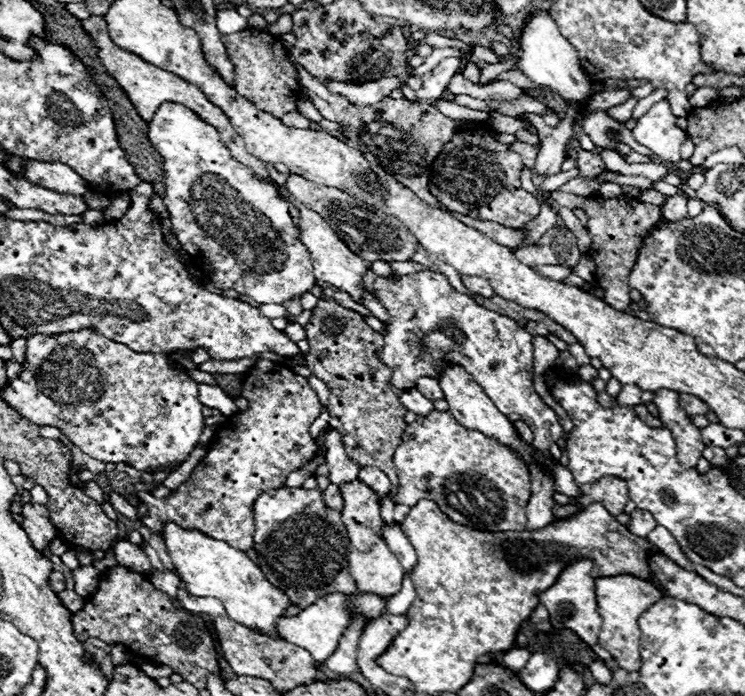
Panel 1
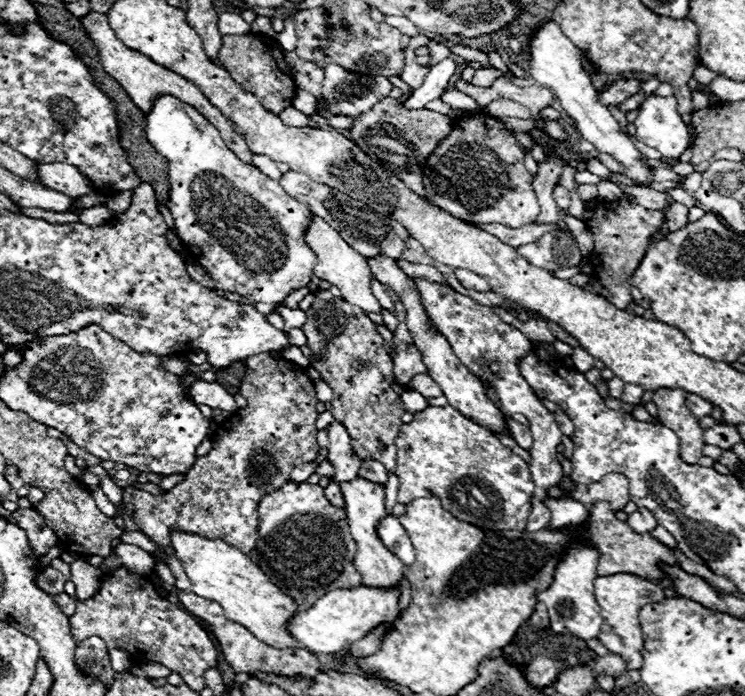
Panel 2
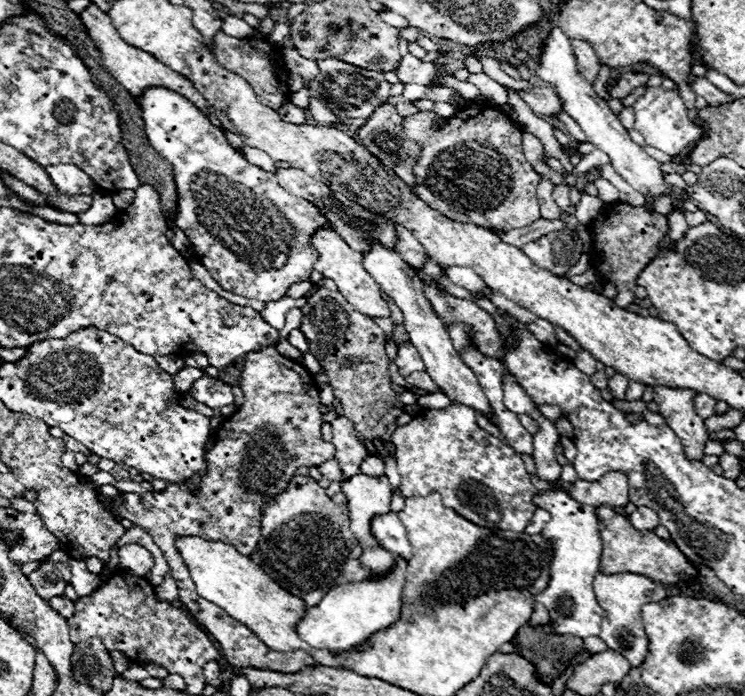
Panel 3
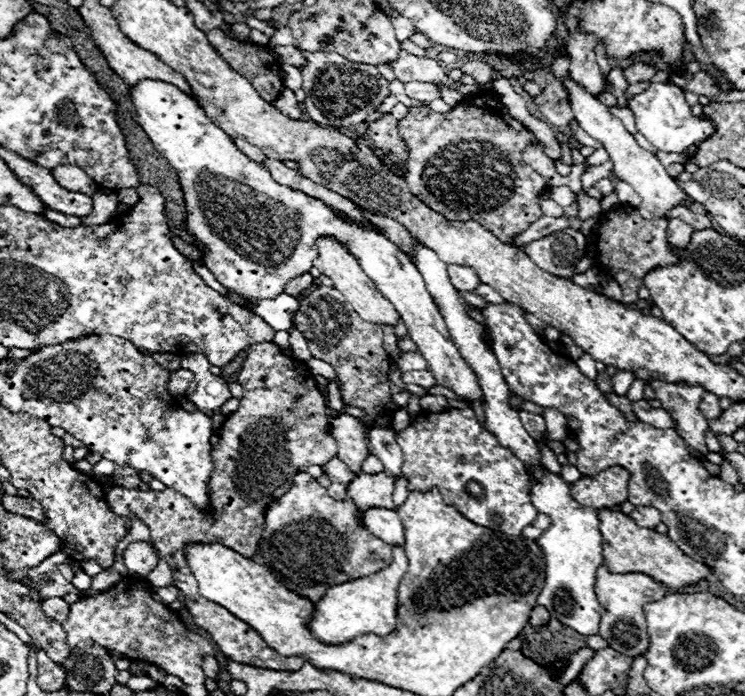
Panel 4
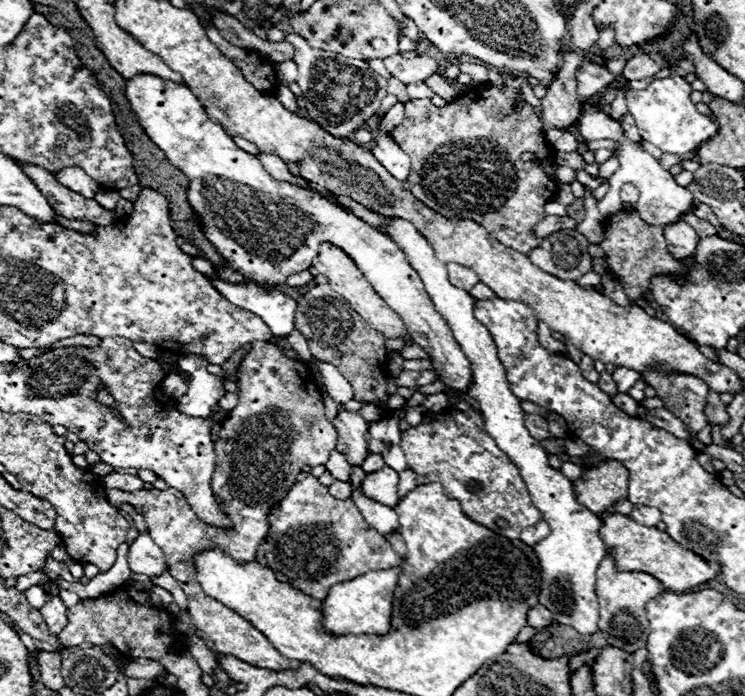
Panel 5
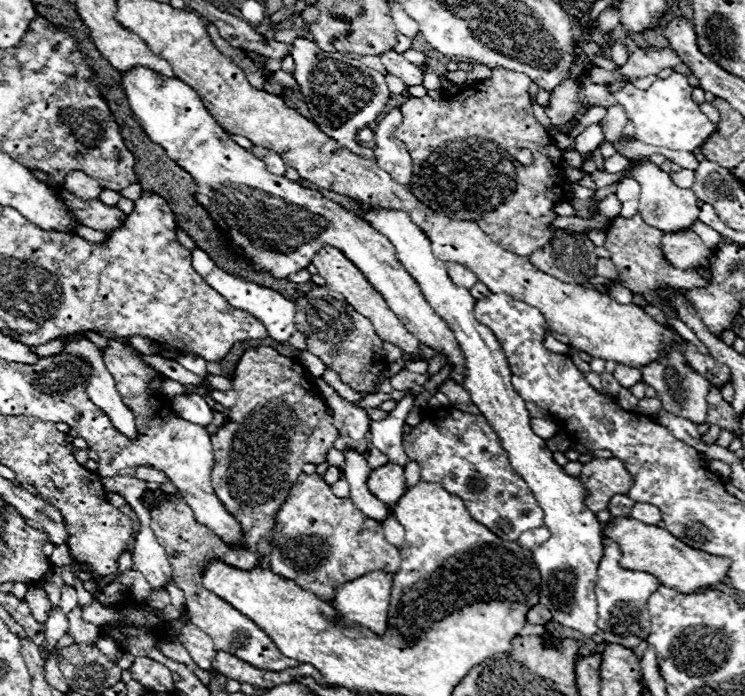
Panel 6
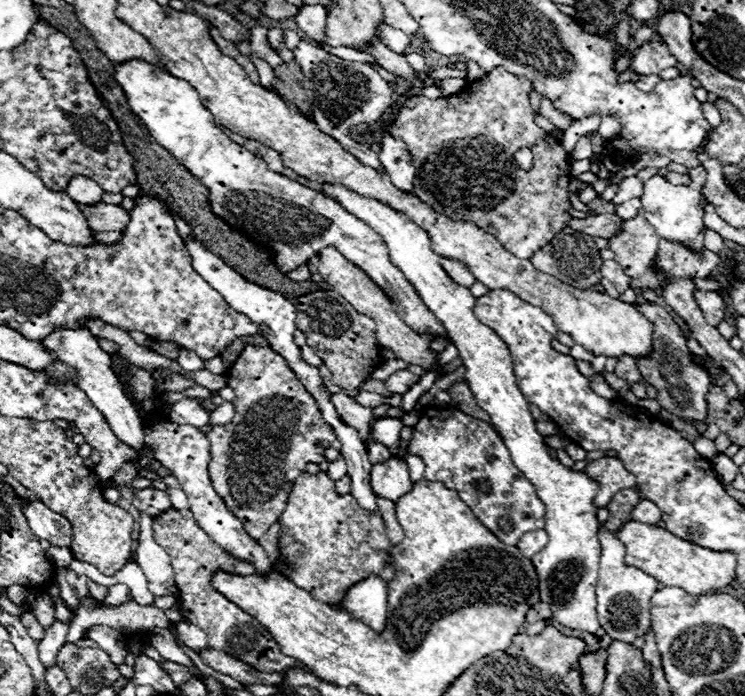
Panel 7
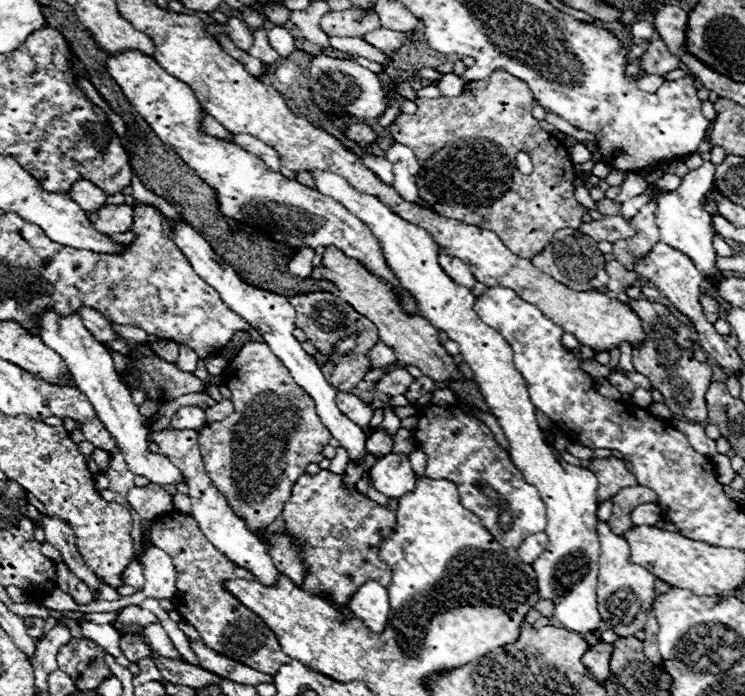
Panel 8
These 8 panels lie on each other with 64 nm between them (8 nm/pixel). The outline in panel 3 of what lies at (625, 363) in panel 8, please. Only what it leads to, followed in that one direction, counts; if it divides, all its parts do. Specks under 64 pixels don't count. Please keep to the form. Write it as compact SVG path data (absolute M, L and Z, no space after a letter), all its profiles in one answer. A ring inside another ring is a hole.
M614 374L614 376L608 380L608 390L610 390L610 394L612 394L614 398L618 398L618 400L622 400L622 396L626 394L626 388L628 388L628 380L626 380L624 376Z

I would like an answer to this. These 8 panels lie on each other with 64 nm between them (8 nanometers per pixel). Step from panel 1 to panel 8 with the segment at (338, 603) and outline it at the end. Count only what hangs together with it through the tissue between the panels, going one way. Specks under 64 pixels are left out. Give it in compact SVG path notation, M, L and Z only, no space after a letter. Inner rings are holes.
M370 580L354 592L346 608L352 612L354 618L362 620L370 630L382 632L386 628L390 614L388 590L380 582Z

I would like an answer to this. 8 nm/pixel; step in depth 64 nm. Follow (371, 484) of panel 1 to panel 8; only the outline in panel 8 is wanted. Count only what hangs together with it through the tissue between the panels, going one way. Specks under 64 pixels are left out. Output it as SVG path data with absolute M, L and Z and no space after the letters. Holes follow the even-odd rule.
M372 432L366 440L366 450L368 450L368 454L384 458L386 454L392 452L392 438L384 432Z

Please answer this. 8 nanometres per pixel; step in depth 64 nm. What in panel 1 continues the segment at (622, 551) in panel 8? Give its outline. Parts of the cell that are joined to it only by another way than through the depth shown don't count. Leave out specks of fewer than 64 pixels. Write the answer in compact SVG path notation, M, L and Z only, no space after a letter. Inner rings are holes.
M620 574L612 578L596 580L596 600L598 600L598 614L602 616L602 632L600 632L600 646L606 648L618 662L620 668L626 672L638 672L640 668L640 628L638 618L646 612L652 604L656 604L664 594L646 580L634 578L630 574Z

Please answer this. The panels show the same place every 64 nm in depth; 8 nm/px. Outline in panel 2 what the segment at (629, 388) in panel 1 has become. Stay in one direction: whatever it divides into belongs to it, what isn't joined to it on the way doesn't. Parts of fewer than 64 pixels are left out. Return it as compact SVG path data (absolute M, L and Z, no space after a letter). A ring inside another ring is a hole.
M626 384L620 398L622 398L622 402L626 402L626 404L640 404L640 402L642 402L642 400L640 400L642 394L644 394L644 390L638 388L638 384Z

